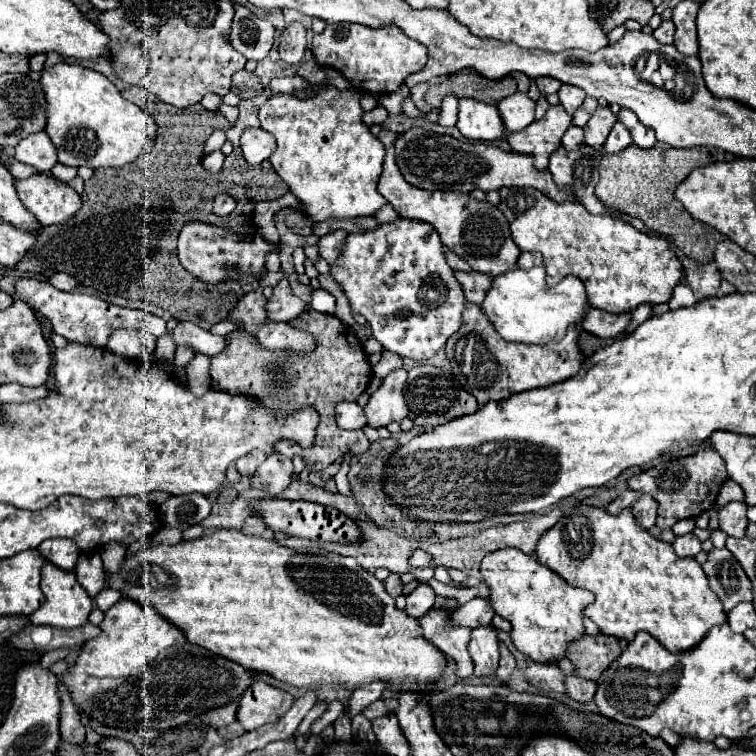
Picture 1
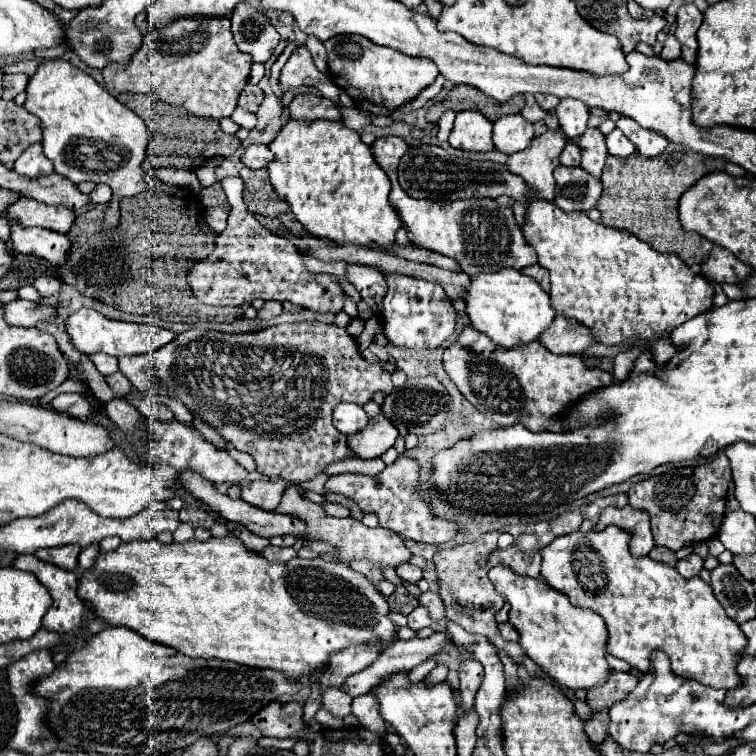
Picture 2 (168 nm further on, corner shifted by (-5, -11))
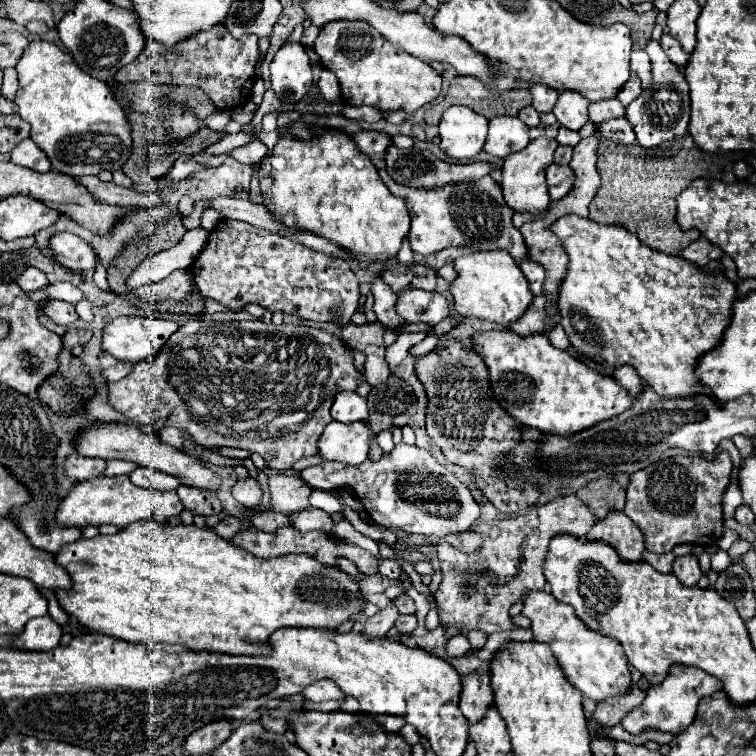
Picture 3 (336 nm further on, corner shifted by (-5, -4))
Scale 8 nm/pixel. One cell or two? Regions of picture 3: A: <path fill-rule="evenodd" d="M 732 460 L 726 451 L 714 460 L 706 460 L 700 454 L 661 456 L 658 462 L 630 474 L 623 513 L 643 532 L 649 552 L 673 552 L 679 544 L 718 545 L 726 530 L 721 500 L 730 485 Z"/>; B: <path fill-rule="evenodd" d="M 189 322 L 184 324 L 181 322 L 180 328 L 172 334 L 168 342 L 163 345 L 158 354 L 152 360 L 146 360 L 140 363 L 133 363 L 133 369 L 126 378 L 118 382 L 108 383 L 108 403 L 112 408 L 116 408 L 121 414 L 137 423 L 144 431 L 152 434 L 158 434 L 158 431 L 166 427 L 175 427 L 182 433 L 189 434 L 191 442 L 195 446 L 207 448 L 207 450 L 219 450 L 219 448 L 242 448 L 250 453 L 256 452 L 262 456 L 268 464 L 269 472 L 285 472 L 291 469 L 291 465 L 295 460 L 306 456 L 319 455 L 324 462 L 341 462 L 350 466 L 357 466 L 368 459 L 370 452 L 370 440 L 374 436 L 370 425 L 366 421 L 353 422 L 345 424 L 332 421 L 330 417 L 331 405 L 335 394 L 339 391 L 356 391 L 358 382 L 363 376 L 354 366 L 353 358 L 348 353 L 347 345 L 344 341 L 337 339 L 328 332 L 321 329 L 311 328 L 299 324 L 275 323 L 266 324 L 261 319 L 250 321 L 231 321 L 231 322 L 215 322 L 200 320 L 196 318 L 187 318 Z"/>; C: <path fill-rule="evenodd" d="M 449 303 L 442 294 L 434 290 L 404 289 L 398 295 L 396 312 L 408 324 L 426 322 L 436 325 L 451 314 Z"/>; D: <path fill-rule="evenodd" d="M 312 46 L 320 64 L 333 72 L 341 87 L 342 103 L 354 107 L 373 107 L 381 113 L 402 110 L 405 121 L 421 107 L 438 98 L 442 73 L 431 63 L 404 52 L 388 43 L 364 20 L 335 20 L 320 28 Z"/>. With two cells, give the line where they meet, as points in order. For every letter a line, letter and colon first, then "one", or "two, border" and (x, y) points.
A: one
B: two, border (331, 420), (322, 429), (321, 435), (318, 438), (318, 454)
C: one
D: one

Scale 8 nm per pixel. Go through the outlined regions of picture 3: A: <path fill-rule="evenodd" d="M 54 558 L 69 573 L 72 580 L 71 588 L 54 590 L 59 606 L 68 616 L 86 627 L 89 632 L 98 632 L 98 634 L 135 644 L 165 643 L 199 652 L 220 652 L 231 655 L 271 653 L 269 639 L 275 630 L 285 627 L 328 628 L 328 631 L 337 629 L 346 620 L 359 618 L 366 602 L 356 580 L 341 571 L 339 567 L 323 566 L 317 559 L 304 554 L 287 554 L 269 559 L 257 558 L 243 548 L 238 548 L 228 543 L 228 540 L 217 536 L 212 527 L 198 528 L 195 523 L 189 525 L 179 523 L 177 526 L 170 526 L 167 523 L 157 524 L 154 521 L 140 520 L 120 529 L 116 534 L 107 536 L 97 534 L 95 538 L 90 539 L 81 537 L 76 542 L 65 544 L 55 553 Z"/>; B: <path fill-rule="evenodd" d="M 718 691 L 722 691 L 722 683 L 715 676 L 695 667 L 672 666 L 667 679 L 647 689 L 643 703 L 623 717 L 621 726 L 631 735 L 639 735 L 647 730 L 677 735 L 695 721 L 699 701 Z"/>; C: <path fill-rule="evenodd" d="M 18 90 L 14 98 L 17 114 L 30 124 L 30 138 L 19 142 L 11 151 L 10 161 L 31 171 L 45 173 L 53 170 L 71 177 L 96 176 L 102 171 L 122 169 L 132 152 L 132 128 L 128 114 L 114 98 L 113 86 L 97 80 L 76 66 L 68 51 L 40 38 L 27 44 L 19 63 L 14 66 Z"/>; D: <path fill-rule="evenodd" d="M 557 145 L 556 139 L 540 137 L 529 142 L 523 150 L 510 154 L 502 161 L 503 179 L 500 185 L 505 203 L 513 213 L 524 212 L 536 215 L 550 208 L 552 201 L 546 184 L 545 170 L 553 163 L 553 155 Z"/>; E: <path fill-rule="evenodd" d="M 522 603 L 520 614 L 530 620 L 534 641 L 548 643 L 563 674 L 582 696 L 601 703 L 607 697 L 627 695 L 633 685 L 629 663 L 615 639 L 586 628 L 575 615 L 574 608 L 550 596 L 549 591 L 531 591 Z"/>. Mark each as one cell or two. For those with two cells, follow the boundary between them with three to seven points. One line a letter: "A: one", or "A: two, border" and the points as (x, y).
A: one
B: one
C: two, border (30, 137), (46, 156), (51, 169)
D: one
E: one

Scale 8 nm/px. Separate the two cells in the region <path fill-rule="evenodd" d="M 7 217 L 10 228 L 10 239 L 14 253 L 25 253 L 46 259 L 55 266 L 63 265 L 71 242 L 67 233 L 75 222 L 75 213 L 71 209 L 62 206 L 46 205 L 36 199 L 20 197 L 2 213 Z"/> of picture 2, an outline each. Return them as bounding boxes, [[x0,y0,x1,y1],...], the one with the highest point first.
[[8,197,75,234],[2,210,71,266]]

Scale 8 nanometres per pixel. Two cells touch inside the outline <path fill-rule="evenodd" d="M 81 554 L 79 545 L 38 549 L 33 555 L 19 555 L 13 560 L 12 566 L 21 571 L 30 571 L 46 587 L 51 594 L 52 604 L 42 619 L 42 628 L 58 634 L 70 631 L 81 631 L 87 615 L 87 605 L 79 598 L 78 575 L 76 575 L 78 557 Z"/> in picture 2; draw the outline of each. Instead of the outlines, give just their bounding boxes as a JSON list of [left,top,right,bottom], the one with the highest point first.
[[34,544,81,572],[12,555,87,634]]

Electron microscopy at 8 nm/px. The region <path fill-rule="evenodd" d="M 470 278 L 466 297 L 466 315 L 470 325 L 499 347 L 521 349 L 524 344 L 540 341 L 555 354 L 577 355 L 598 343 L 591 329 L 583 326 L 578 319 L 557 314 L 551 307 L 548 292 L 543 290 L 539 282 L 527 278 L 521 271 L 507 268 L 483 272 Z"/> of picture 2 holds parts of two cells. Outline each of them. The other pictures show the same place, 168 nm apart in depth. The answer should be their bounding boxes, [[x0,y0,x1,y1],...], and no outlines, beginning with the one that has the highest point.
[[466,269,557,349],[539,314,598,355]]

